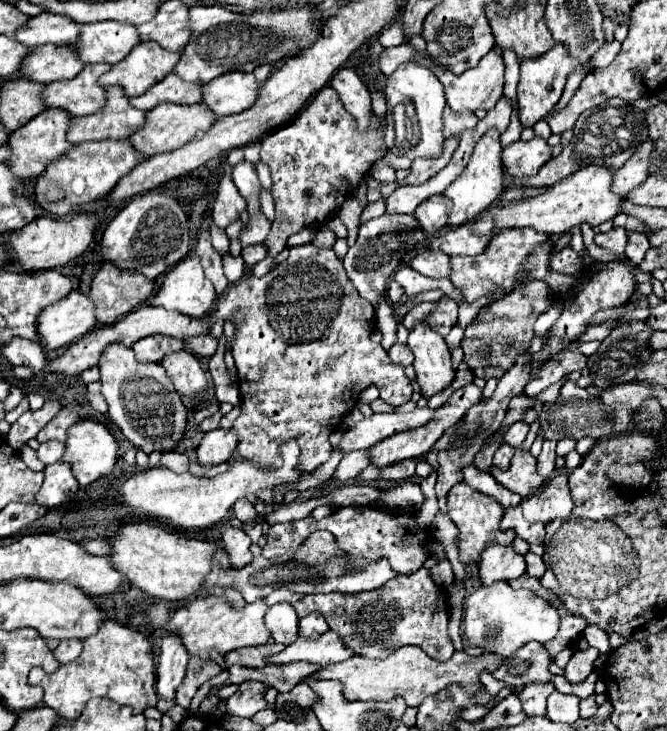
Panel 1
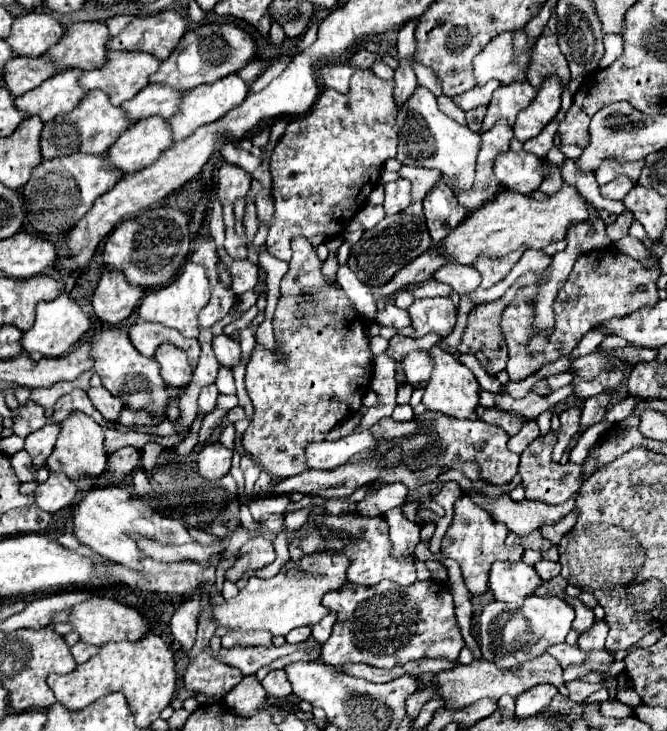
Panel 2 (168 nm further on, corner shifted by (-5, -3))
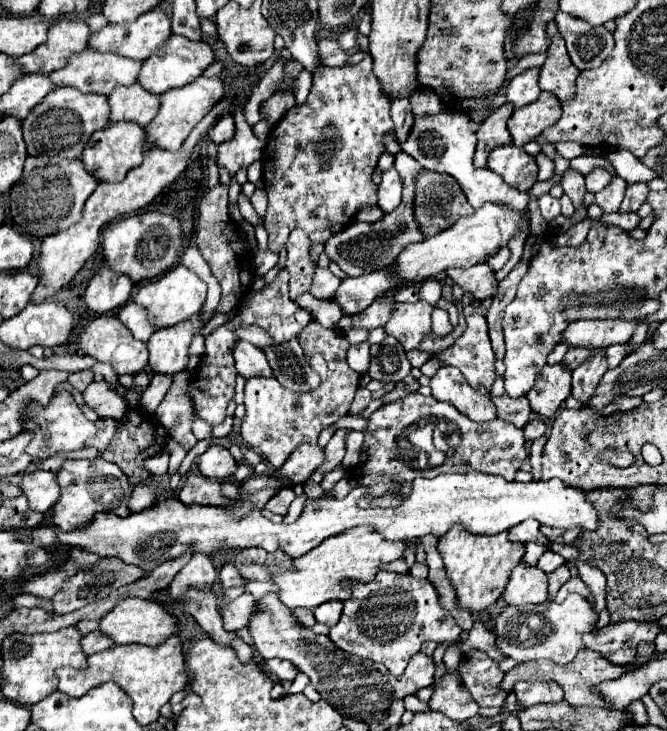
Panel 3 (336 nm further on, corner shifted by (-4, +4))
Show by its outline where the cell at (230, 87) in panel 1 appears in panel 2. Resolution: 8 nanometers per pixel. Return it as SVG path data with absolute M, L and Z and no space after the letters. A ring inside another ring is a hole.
M230 74L226 76L224 80L218 80L218 82L212 82L212 84L202 84L190 92L184 92L182 96L182 102L180 102L180 110L178 114L174 114L168 122L170 122L170 130L172 130L172 136L174 136L174 142L182 142L186 140L186 136L190 136L198 126L204 126L204 124L210 124L218 118L222 118L226 112L230 112L232 108L236 108L244 98L246 98L246 92L248 92L248 86L242 78L238 78L236 74Z

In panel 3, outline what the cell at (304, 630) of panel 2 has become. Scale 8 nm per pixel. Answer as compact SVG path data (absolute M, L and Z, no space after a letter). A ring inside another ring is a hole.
M297 609L297 611L293 611L293 615L295 615L297 623L305 629L311 629L315 625L315 617L313 617L311 609Z

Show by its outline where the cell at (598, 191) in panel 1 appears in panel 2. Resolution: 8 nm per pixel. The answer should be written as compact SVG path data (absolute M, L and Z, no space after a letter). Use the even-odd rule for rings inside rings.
M564 184L562 190L550 196L548 200L534 200L532 196L522 196L518 192L504 190L496 194L490 202L482 204L482 208L470 212L470 216L462 224L458 224L458 228L454 228L440 244L436 244L436 248L448 260L464 266L474 264L478 256L500 258L518 250L520 246L542 250L544 246L562 240L570 224L586 222L588 208L590 206L580 196L580 192L568 184Z

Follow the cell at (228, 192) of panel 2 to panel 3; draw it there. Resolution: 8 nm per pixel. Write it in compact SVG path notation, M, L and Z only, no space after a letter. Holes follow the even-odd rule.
M237 107L233 111L235 119L235 137L233 141L219 145L219 155L217 155L217 165L225 167L229 175L235 175L241 167L249 167L255 159L261 159L263 155L263 143L253 135L251 127L245 123L243 117L243 107Z

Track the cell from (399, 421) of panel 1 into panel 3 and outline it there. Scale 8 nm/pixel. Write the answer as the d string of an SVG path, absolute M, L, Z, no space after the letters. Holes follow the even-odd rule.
M305 443L291 453L289 461L285 461L285 465L277 471L277 475L291 479L293 485L305 483L313 475L313 471L323 465L323 461L325 461L325 449L319 445Z

